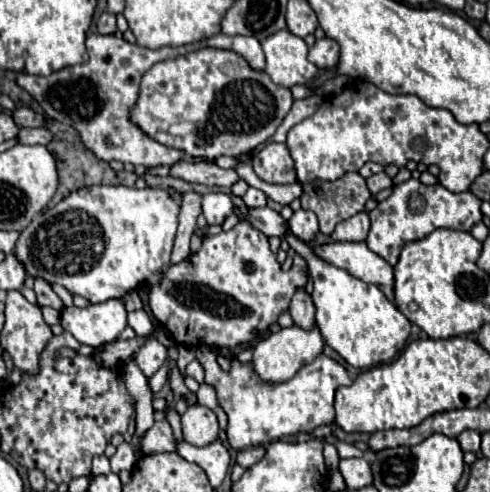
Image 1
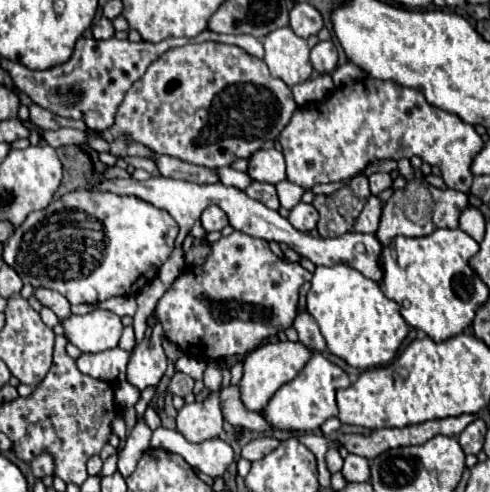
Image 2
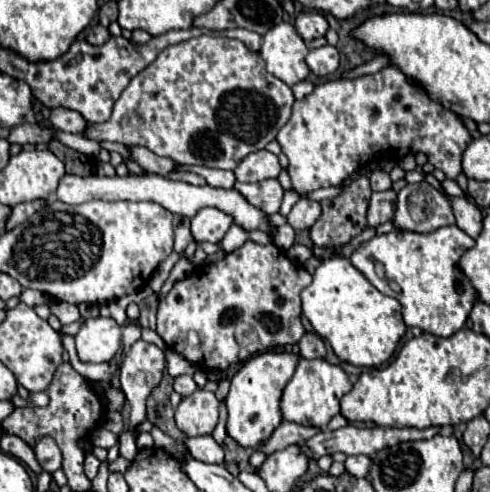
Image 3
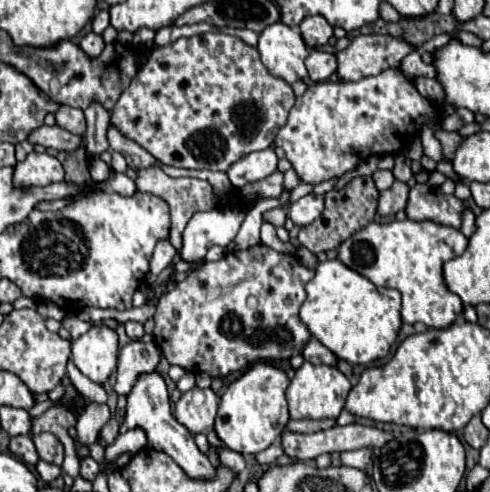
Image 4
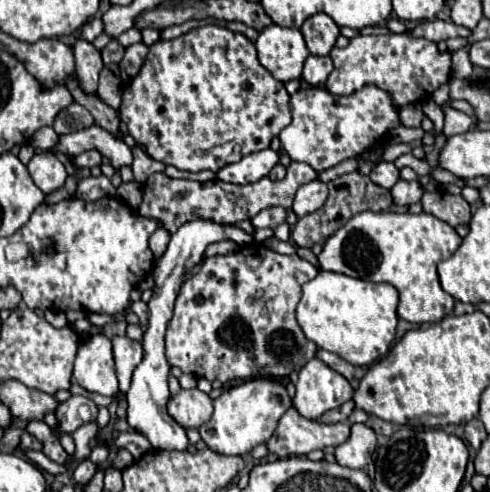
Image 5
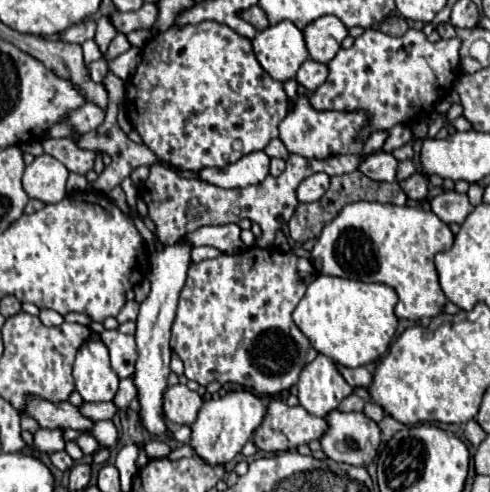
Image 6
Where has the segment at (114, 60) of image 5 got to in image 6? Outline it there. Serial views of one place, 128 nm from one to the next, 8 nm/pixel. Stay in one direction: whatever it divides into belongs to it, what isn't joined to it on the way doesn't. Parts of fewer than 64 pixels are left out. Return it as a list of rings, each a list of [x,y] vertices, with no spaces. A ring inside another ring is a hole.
[[[118,34],[118,36],[112,40],[112,44],[108,46],[108,56],[106,56],[106,60],[110,60],[110,58],[114,58],[114,56],[124,54],[124,52],[128,52],[130,48],[132,48],[132,46],[130,46],[128,38],[126,38],[124,34]]]

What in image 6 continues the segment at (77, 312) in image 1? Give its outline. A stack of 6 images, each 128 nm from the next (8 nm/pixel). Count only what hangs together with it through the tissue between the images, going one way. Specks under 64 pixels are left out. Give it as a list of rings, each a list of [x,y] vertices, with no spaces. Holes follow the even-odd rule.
[[[88,340],[82,344],[74,362],[74,380],[84,402],[114,400],[120,378],[110,366],[108,348],[102,340]]]

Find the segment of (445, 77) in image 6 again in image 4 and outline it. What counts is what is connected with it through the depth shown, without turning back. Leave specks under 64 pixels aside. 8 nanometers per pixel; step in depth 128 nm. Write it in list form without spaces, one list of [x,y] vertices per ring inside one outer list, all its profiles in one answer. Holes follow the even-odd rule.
[[[370,34],[358,36],[348,48],[336,52],[338,78],[342,82],[356,82],[366,76],[378,76],[388,68],[400,70],[402,60],[416,48],[404,38]]]

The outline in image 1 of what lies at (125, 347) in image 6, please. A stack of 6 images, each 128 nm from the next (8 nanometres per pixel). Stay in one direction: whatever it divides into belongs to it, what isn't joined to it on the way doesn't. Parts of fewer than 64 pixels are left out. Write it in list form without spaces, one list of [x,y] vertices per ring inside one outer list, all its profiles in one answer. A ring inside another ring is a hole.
[[[148,338],[140,350],[136,352],[136,362],[138,362],[138,368],[142,370],[142,374],[146,378],[154,376],[162,364],[166,362],[166,346],[158,340],[158,338]]]

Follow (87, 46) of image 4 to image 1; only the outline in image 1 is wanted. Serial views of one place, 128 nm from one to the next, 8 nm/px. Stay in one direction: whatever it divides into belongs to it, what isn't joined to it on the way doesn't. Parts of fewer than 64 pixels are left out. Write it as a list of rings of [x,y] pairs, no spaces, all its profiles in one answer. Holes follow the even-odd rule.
[[[104,12],[98,20],[98,32],[100,34],[114,34],[116,32],[116,16]]]

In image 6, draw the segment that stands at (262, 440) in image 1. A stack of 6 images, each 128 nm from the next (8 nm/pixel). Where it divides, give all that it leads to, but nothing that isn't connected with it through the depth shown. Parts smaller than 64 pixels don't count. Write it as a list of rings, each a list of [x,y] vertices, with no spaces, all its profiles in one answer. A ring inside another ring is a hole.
[[[318,354],[300,374],[298,400],[312,416],[324,418],[348,394],[352,394],[352,388],[342,378],[336,364],[324,354]]]

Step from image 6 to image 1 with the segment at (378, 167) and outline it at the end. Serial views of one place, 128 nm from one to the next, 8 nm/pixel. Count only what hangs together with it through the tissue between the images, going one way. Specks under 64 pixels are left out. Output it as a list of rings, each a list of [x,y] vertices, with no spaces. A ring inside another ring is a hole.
[[[384,172],[374,174],[374,176],[368,178],[368,188],[370,188],[372,194],[378,194],[380,190],[384,190],[384,188],[388,188],[388,186],[392,186],[392,180],[390,180]]]

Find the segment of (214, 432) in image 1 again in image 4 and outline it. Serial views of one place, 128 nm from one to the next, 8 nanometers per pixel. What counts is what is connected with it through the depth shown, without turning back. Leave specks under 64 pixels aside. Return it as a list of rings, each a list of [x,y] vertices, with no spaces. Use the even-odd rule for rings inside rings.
[[[192,388],[190,392],[182,394],[174,406],[174,416],[180,424],[184,424],[192,434],[200,434],[206,428],[214,426],[218,410],[218,396],[206,388]]]

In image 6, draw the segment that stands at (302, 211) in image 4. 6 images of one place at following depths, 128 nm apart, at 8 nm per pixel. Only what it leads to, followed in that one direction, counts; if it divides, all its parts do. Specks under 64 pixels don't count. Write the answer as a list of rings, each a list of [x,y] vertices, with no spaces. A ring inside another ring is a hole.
[[[324,172],[312,174],[308,178],[302,180],[302,184],[298,186],[298,200],[300,202],[314,202],[318,200],[330,186],[330,176]]]

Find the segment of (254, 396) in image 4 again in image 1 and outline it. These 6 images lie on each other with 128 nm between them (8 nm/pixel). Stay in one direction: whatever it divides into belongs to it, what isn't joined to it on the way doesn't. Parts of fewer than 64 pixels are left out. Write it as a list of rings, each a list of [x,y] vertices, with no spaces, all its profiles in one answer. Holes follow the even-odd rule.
[[[290,326],[290,328],[282,328],[278,334],[270,334],[268,338],[262,338],[256,346],[254,346],[254,354],[252,354],[252,368],[256,372],[256,376],[264,382],[264,384],[280,384],[290,380],[302,366],[310,364],[318,354],[322,354],[324,348],[324,340],[318,332],[318,328],[306,332],[298,326]]]

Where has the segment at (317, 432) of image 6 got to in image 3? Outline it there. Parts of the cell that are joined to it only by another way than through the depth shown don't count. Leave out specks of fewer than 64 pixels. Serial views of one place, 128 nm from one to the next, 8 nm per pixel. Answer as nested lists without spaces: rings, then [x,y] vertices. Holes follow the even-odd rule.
[[[344,426],[338,430],[324,430],[316,436],[312,436],[310,440],[306,440],[304,444],[300,444],[300,450],[308,456],[308,458],[322,458],[326,454],[334,454],[334,452],[344,452],[344,454],[366,454],[372,456],[374,452],[400,444],[400,442],[408,442],[408,440],[422,440],[422,438],[432,438],[438,432],[438,428],[382,428],[382,426],[374,426],[374,428],[356,428],[356,426]]]

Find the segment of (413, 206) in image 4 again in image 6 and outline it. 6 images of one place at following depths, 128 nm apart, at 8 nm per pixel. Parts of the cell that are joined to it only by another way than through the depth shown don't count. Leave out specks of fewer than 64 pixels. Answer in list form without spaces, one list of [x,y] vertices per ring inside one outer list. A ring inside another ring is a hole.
[[[446,190],[432,200],[432,212],[446,224],[462,224],[472,210],[474,206],[470,204],[468,196],[456,190]]]

